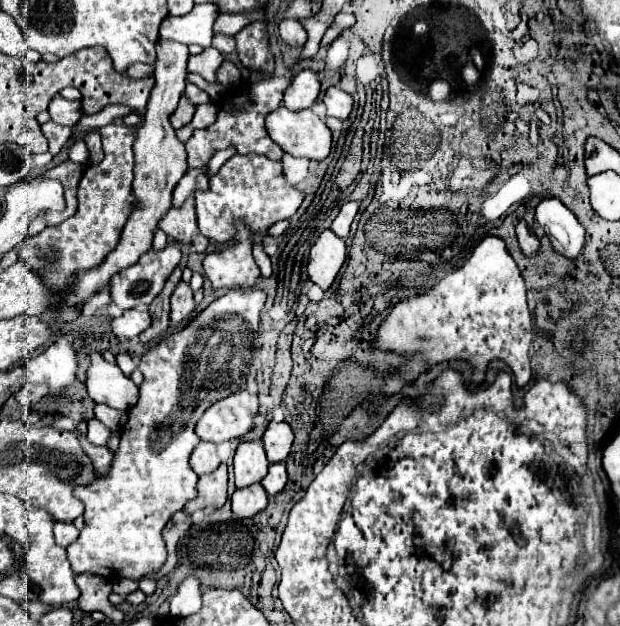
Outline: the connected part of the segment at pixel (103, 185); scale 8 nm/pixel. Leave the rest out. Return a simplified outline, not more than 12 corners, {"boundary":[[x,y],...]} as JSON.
{"boundary":[[101,128],[77,212],[29,236],[21,260],[55,288],[99,266],[133,208],[135,134]]}

